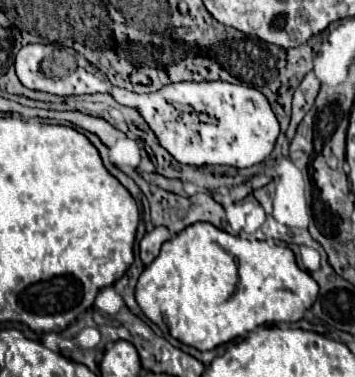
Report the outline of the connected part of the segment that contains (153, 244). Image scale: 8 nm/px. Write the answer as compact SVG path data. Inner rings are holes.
M158 226L158 228L154 228L152 232L148 232L142 238L142 242L140 242L140 258L142 258L142 262L146 266L158 256L158 252L160 252L160 248L162 248L162 244L166 240L170 240L170 230L166 226Z

